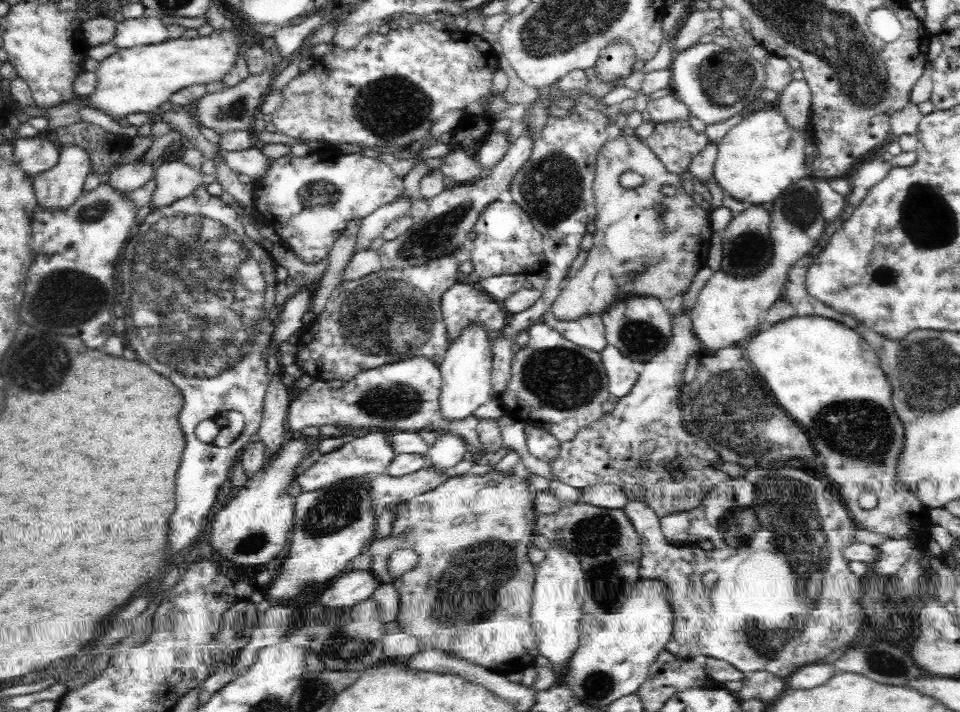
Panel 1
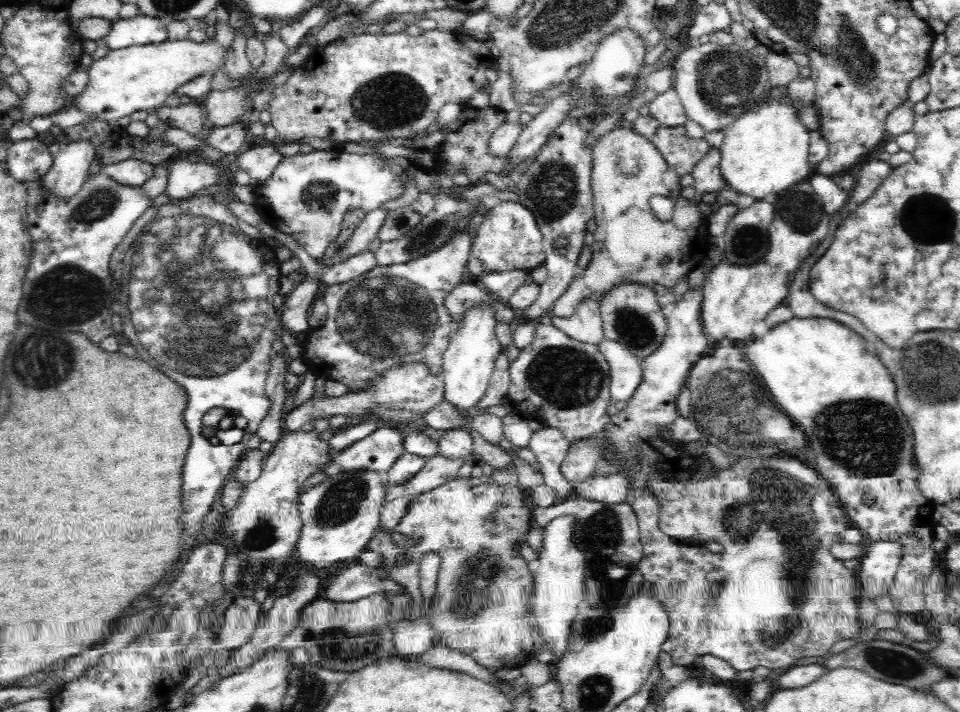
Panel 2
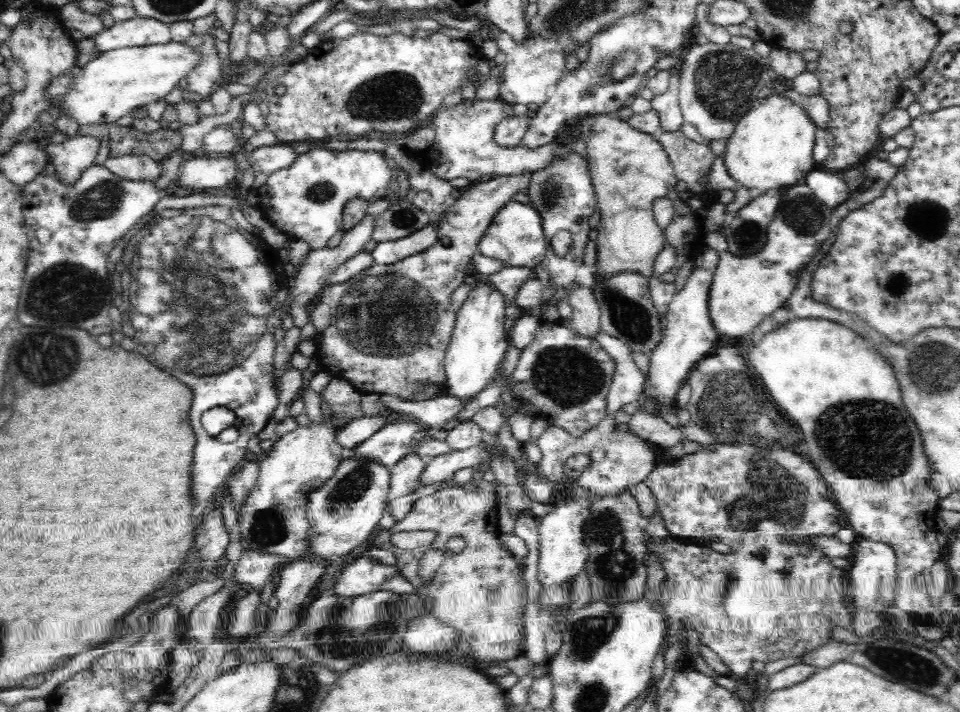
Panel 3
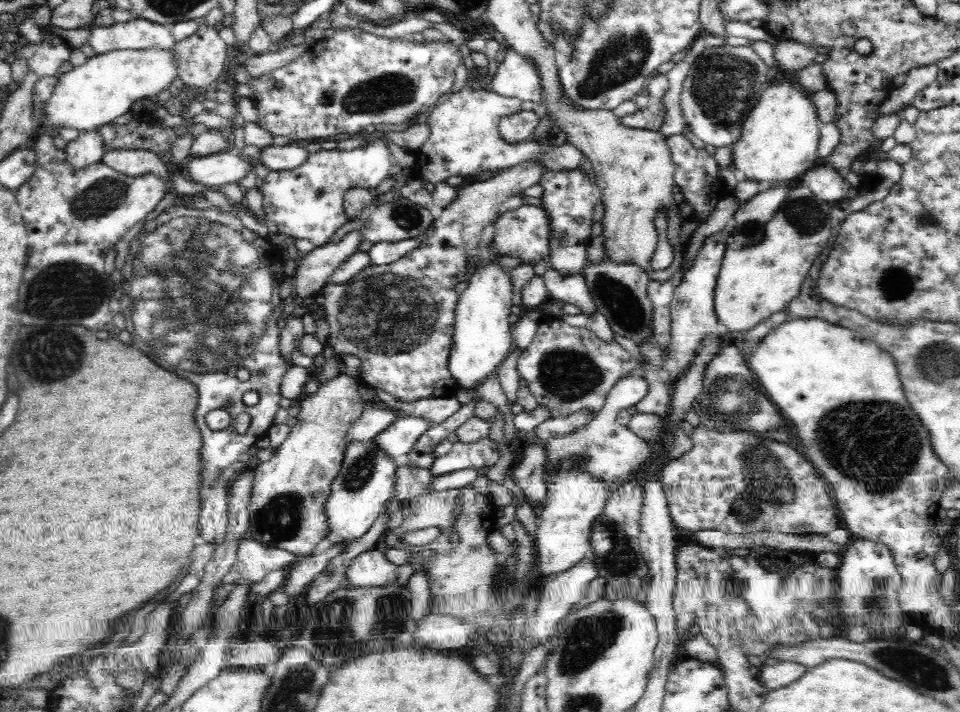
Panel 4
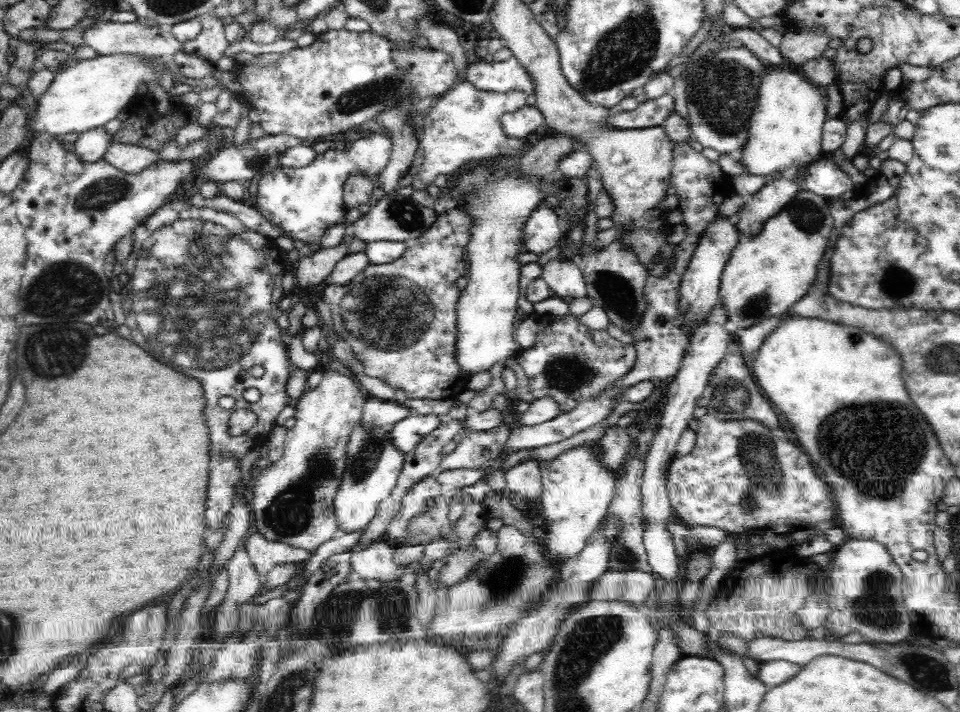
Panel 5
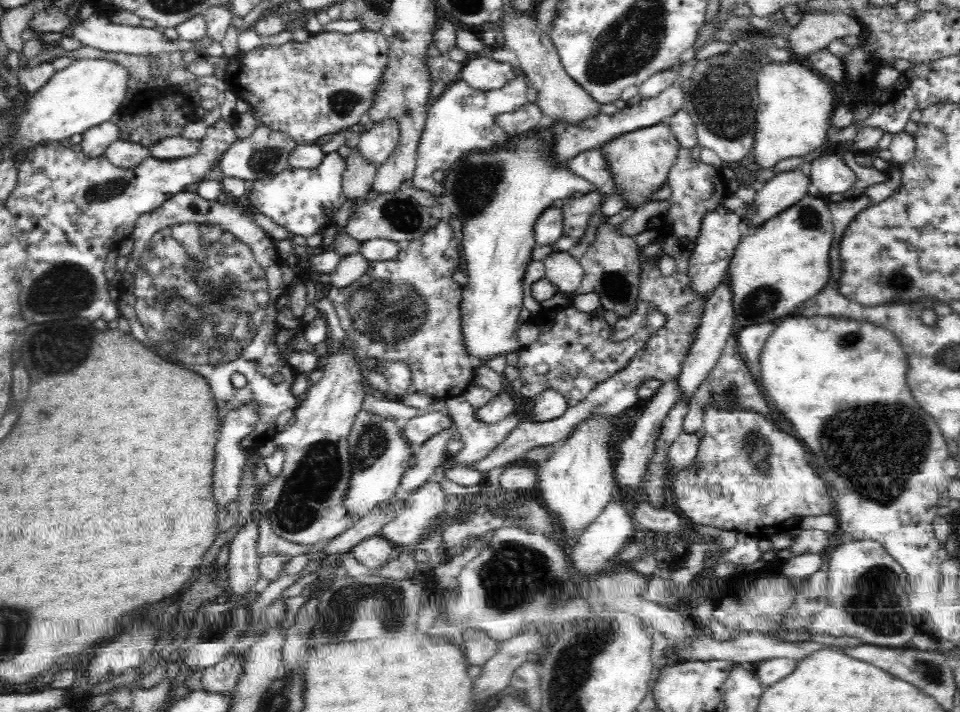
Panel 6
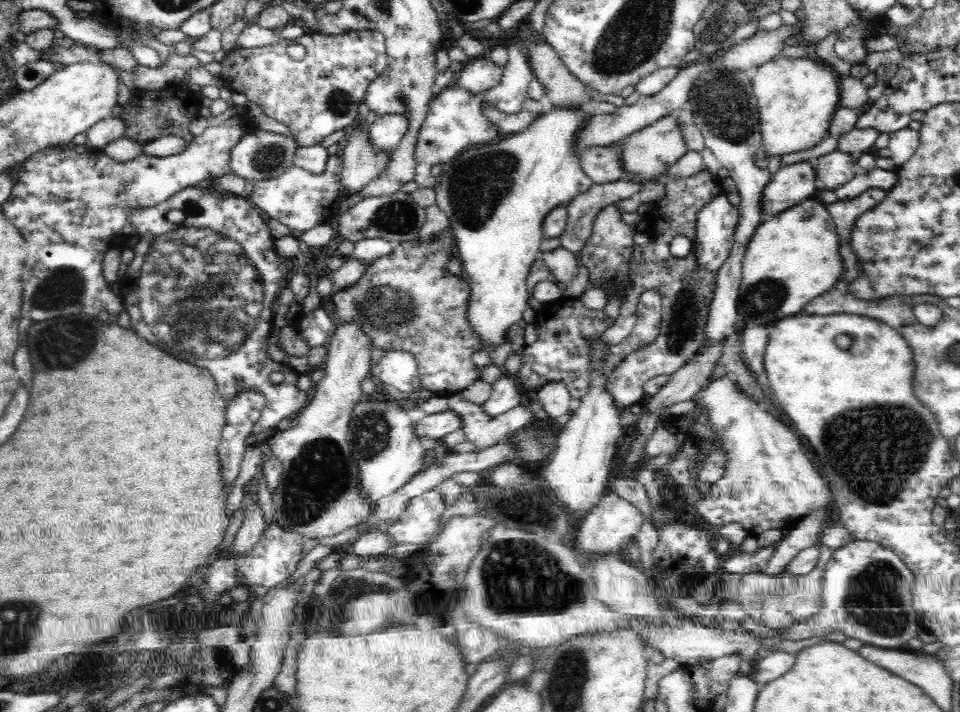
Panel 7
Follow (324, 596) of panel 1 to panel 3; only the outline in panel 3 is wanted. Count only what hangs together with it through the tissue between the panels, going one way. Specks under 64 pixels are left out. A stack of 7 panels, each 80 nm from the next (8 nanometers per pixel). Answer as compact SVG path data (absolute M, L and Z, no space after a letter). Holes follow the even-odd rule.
M362 555L341 570L332 592L348 598L378 590L411 597L415 588L400 574L396 565L382 565L372 557Z

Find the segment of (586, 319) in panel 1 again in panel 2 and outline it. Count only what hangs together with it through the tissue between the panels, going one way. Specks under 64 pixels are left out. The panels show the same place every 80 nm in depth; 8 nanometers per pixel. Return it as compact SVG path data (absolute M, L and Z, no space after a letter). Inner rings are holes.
M582 298L582 302L576 306L576 312L573 312L570 318L552 315L547 321L564 331L572 340L584 344L598 347L605 338L599 303L591 298Z

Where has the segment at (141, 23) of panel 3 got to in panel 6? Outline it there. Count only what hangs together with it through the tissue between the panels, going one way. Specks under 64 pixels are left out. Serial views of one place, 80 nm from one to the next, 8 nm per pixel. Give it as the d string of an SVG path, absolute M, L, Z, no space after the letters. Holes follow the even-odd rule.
M98 11L91 15L85 21L81 23L74 23L74 19L70 22L70 29L76 40L80 40L84 46L92 46L92 48L98 48L102 52L122 52L122 54L142 54L157 56L160 52L174 52L180 50L180 52L186 52L187 50L200 49L203 53L207 53L211 56L220 57L223 56L223 47L219 42L212 40L206 34L196 42L186 42L186 40L170 41L162 30L158 28L147 28L142 25L130 26L124 24L115 24L109 20L109 15L100 14Z

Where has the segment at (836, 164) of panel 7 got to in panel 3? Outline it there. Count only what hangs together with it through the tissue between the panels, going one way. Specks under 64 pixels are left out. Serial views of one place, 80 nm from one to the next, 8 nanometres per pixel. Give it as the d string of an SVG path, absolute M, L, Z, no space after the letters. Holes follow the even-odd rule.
M817 167L806 174L804 182L812 190L815 198L828 208L836 208L846 202L851 195L843 173L824 171Z

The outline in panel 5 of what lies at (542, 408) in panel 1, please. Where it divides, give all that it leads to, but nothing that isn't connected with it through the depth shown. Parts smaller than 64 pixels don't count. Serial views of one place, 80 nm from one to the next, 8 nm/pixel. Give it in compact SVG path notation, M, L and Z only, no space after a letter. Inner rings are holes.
M537 316L538 334L534 344L522 349L516 360L529 380L529 390L534 398L555 398L561 414L576 409L588 398L598 396L618 378L626 376L637 358L634 345L614 339L607 330L592 330L577 321L578 316Z

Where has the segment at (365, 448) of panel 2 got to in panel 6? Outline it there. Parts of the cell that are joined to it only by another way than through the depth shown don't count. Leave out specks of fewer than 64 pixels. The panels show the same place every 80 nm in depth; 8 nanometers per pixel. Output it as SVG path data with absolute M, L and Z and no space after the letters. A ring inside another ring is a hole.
M422 412L420 416L411 418L402 427L402 436L406 442L416 450L422 446L433 434L452 427L452 421L446 412Z

